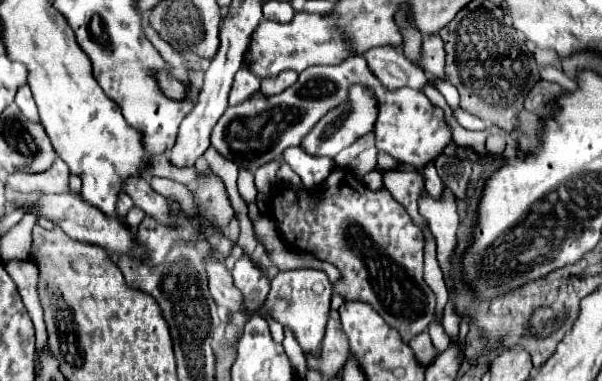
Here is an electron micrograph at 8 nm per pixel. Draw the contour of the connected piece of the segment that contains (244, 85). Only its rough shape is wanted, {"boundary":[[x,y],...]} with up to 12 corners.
{"boundary":[[248,60],[236,72],[230,104],[240,104],[260,90]]}

